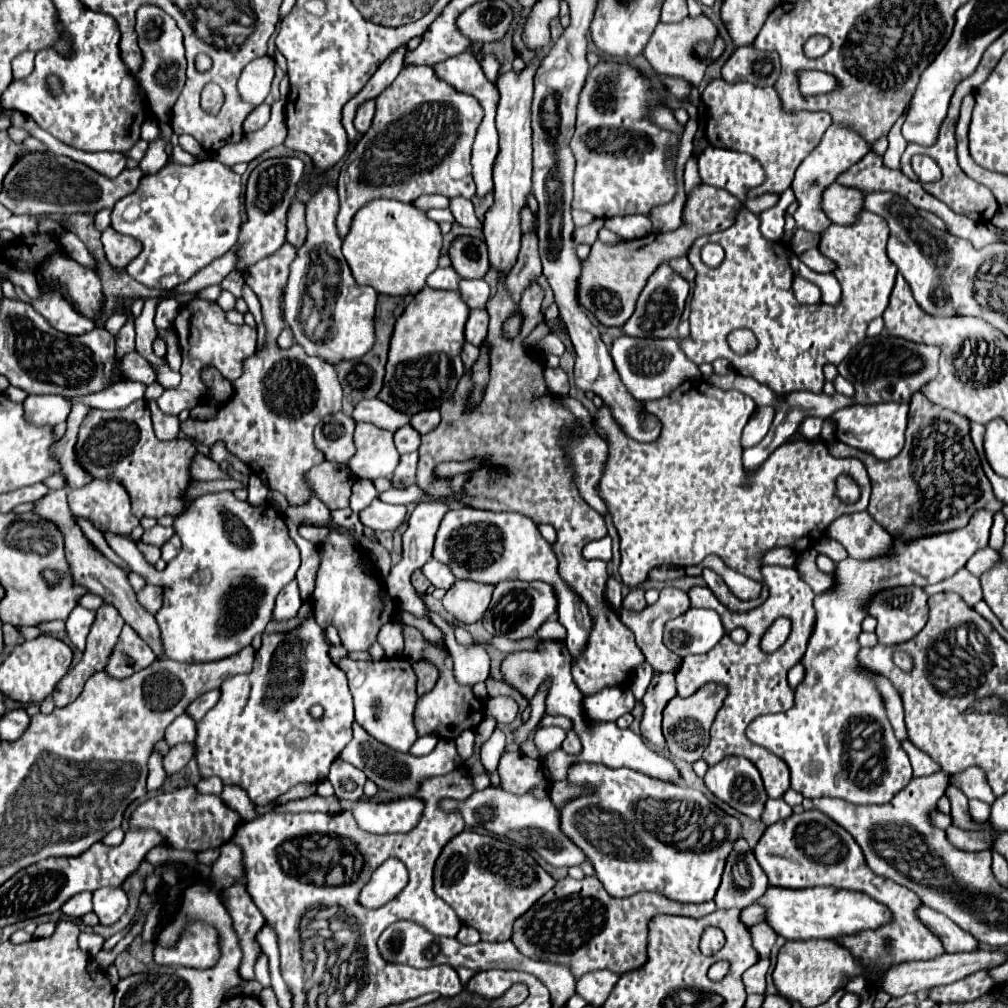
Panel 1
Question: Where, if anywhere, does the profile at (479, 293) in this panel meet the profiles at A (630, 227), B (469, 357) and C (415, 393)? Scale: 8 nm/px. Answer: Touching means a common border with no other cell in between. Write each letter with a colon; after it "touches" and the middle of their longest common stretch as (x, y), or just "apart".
A: apart
B: apart
C: touches (463, 300)

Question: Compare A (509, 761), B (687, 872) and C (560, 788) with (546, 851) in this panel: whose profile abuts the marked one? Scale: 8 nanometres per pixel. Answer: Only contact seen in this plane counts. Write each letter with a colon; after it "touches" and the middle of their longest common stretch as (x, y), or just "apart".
A: touches (512, 793)
B: touches (568, 837)
C: touches (552, 802)

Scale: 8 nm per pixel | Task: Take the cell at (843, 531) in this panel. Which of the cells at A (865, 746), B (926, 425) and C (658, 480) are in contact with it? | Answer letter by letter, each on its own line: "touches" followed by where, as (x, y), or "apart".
A: touches (876, 558)
B: touches (879, 524)
C: touches (842, 515)

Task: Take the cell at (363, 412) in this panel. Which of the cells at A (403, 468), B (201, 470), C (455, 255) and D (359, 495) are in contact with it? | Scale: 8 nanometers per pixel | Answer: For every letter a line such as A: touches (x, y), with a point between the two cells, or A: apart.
A: apart
B: apart
C: apart
D: apart

